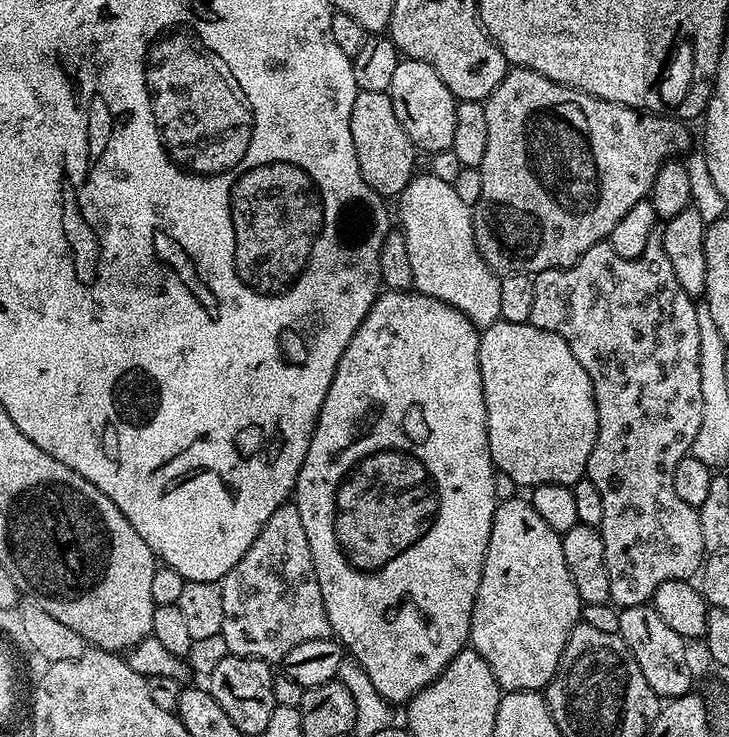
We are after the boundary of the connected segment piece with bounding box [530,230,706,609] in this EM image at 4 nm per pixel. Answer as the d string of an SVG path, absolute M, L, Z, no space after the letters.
M654 230L650 234L650 242L646 250L636 260L622 258L622 254L614 254L611 243L601 242L590 246L586 254L573 268L551 268L545 272L537 272L534 276L534 306L530 310L530 323L542 330L550 330L550 334L558 334L574 358L582 365L582 370L590 374L590 382L594 386L594 402L598 410L598 438L594 442L594 450L590 454L586 479L594 482L598 494L602 494L602 522L600 537L606 550L606 570L610 574L610 600L617 609L648 604L652 596L662 586L662 582L671 580L692 580L701 571L706 559L702 542L702 526L697 509L686 506L678 493L674 491L674 470L678 470L678 462L692 450L694 437L698 435L698 426L702 426L702 370L698 366L698 314L697 301L682 290L678 277L670 267L670 258L666 258L663 231Z

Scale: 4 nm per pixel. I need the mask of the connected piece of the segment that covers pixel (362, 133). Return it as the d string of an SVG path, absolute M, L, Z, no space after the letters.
M357 91L354 110L350 110L350 138L354 138L354 154L358 154L358 166L362 170L362 178L366 178L366 186L370 186L385 198L399 197L417 171L418 149L406 134L406 130L402 130L402 122L398 122L398 114L394 114L394 102L388 97L387 92Z

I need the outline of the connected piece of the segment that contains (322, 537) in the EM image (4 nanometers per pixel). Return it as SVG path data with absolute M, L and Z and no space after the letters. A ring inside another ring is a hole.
M415 290L381 291L372 304L370 314L366 314L354 338L350 338L350 346L346 346L338 362L338 370L334 370L330 390L316 419L312 441L296 479L294 502L298 506L298 514L302 514L306 539L310 541L310 554L314 558L314 570L322 590L332 636L344 645L347 655L366 670L378 694L392 706L404 706L413 700L427 684L442 674L444 667L470 640L468 631L472 625L472 611L498 503L494 494L496 472L490 458L486 402L480 373L480 334L481 329L466 318L466 314L438 298L423 296Z

